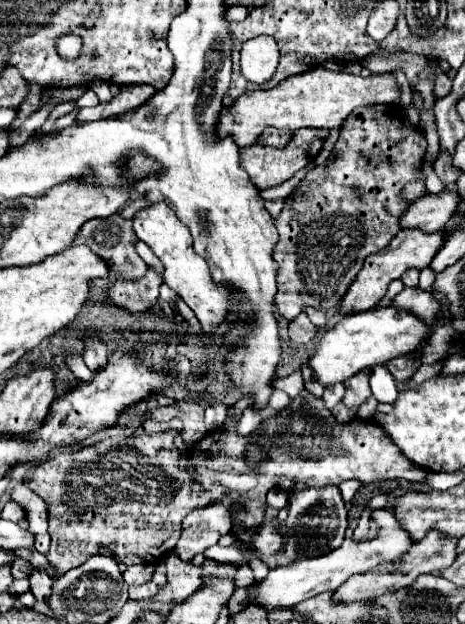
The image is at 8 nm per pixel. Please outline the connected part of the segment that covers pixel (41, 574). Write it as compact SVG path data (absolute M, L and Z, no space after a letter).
M32 570L30 574L30 592L38 602L48 604L52 594L52 578L44 570Z

